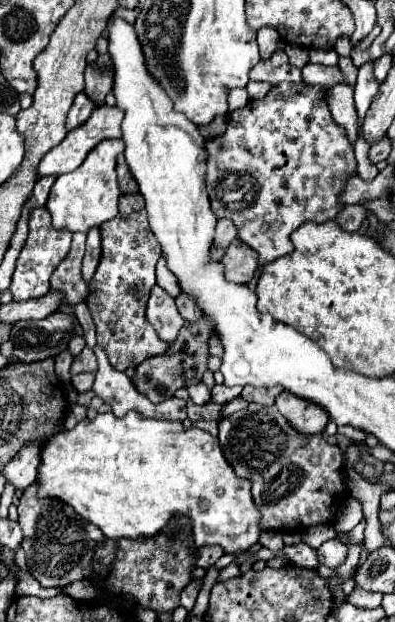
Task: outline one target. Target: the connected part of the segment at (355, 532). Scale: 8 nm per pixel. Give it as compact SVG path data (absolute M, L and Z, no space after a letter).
M361 520L361 522L351 530L351 532L343 534L343 536L341 536L341 542L343 542L343 544L347 544L347 546L363 542L363 530L365 530L365 520Z

